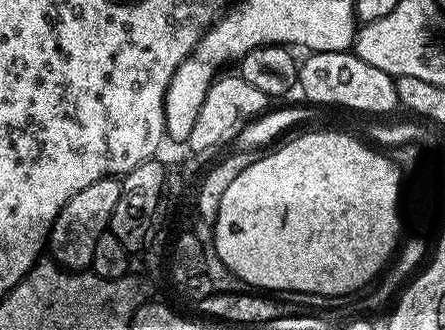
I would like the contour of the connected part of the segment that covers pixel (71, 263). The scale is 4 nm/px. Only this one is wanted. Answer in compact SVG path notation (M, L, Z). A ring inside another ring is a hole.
M105 177L92 183L92 187L84 187L84 191L72 195L72 199L64 203L60 215L56 215L48 242L48 253L54 264L62 266L67 271L89 270L96 239L100 239L100 235L109 230L112 211L116 211L116 202L121 194L121 180Z

